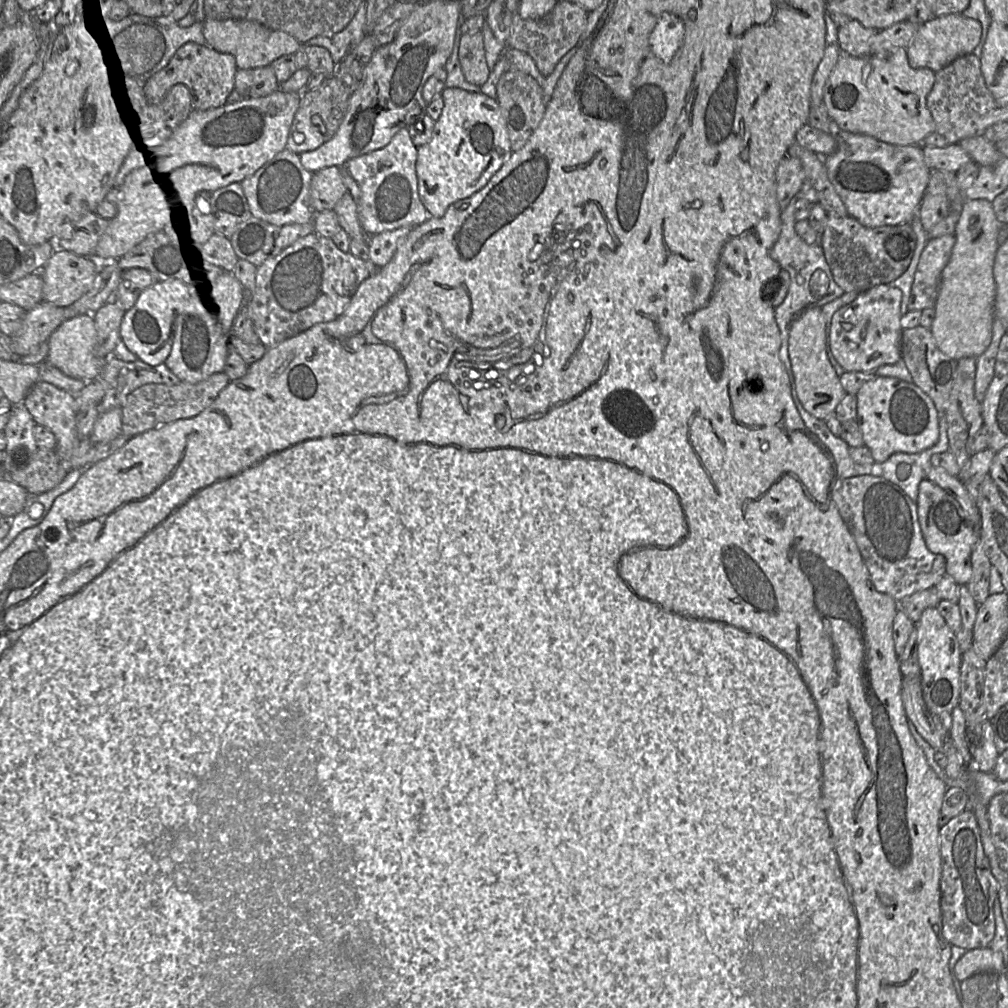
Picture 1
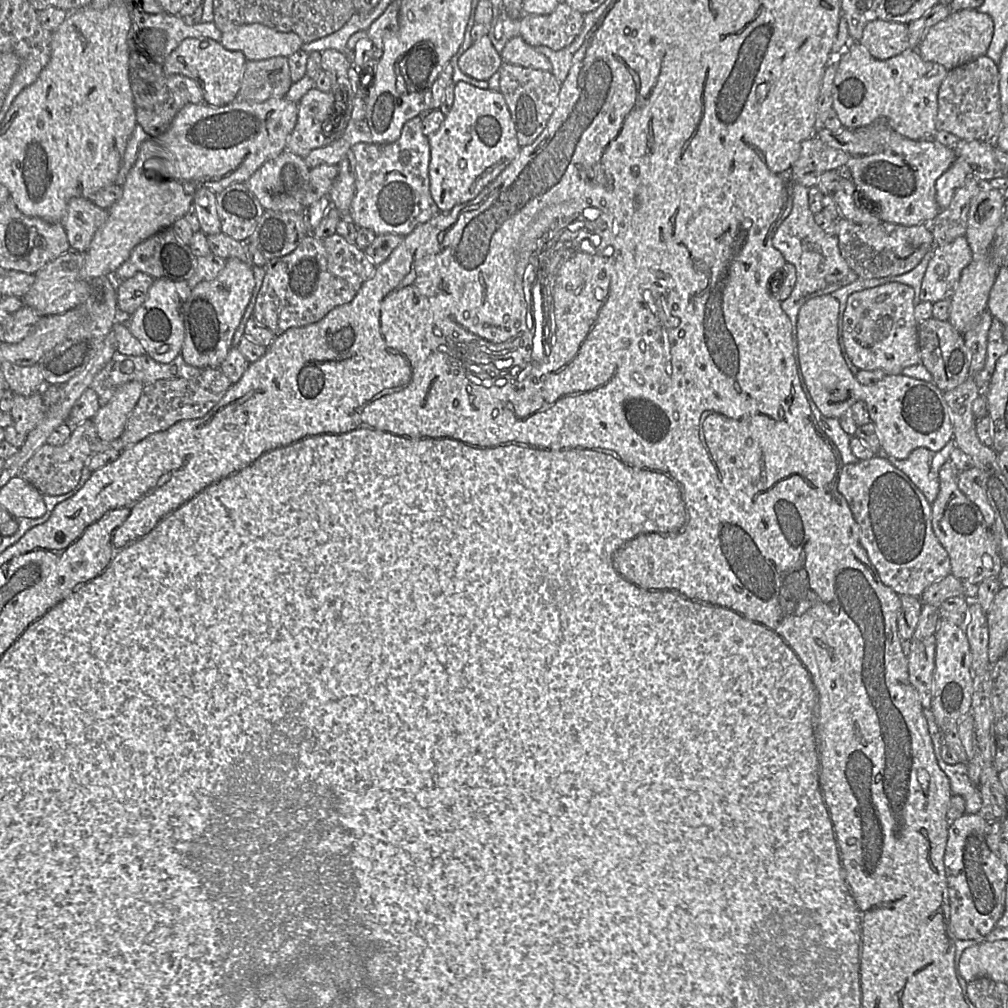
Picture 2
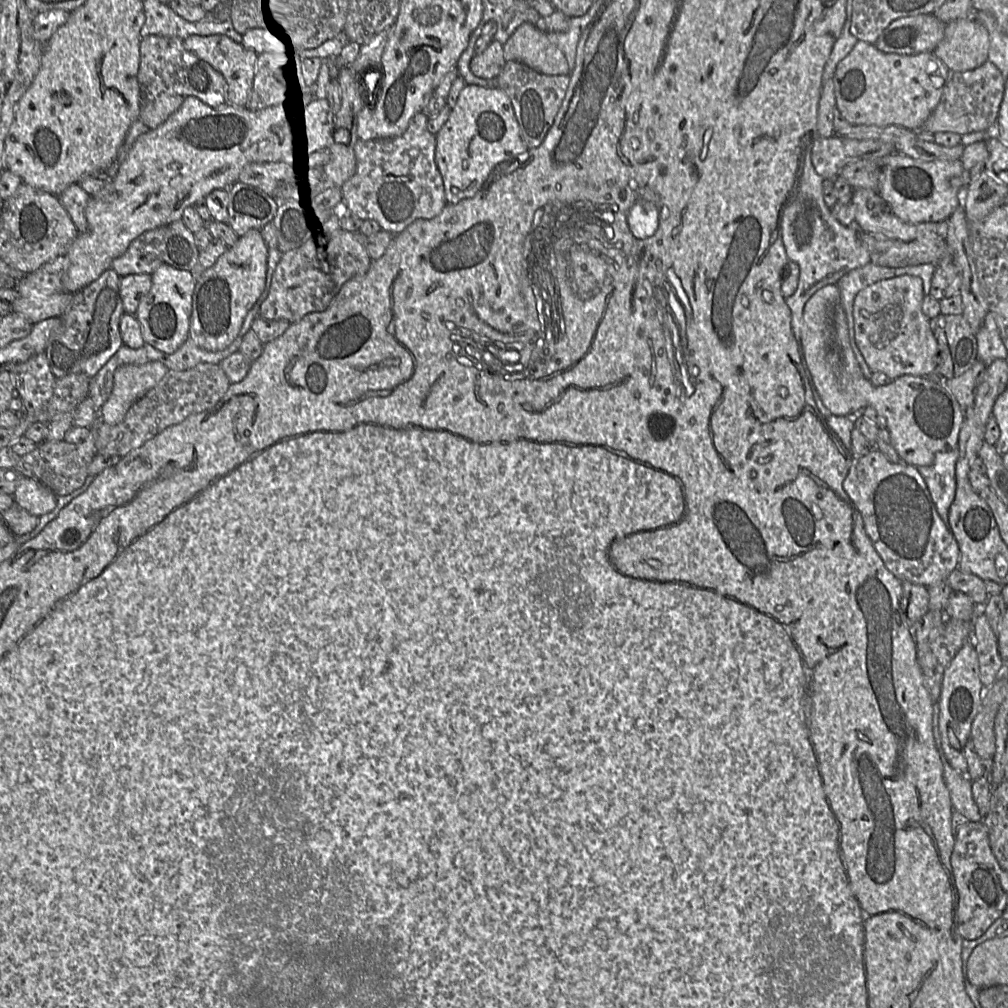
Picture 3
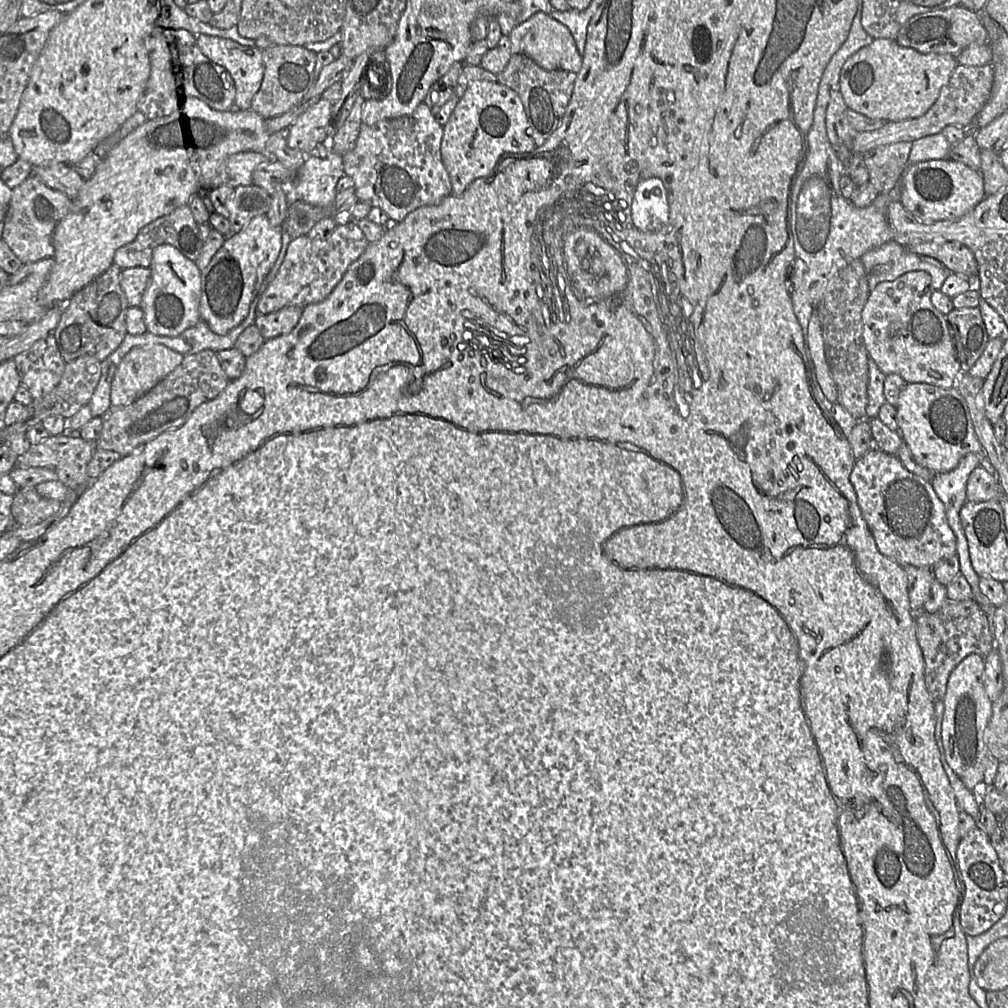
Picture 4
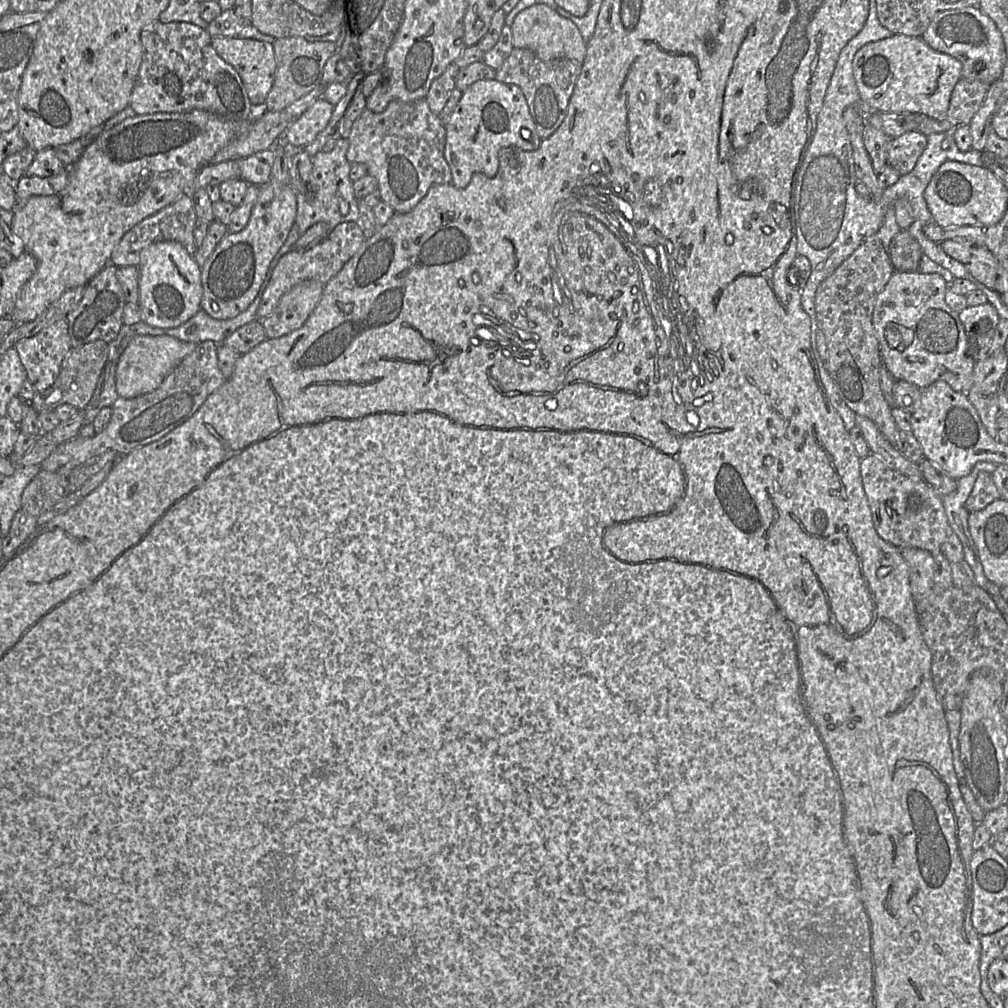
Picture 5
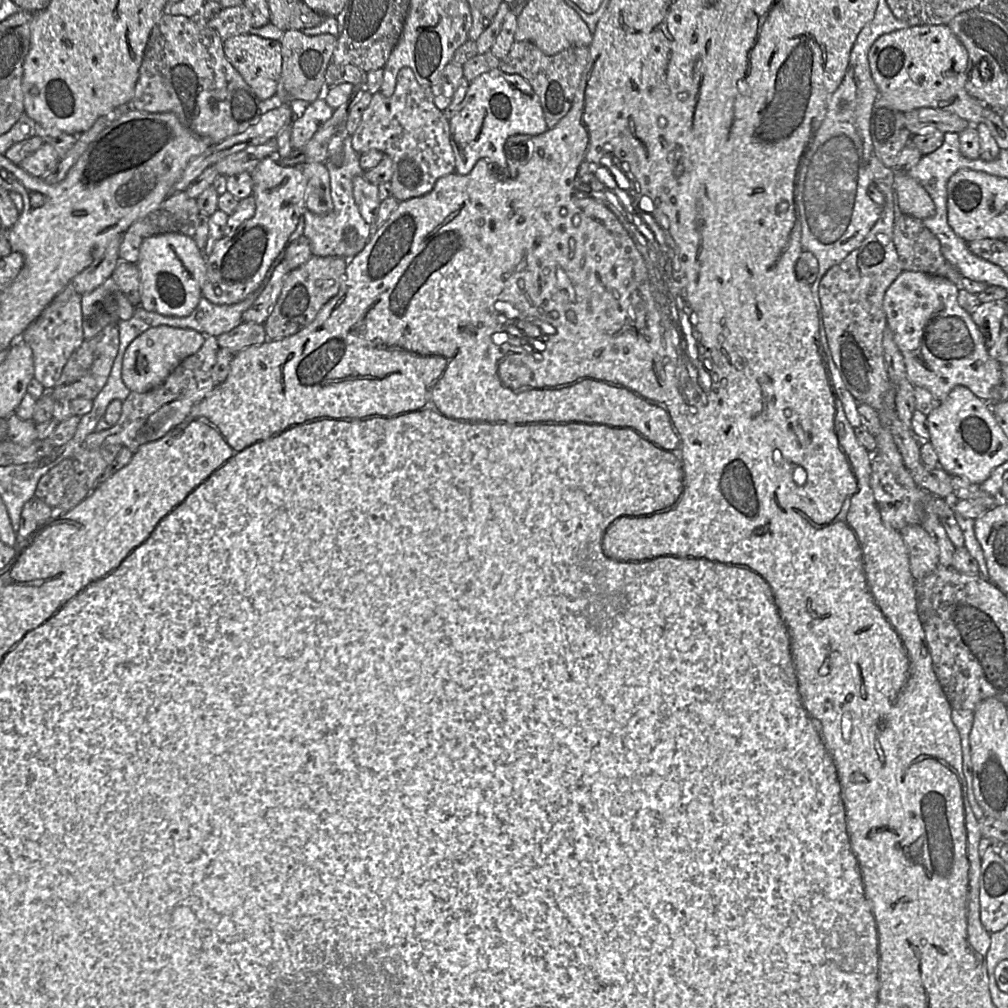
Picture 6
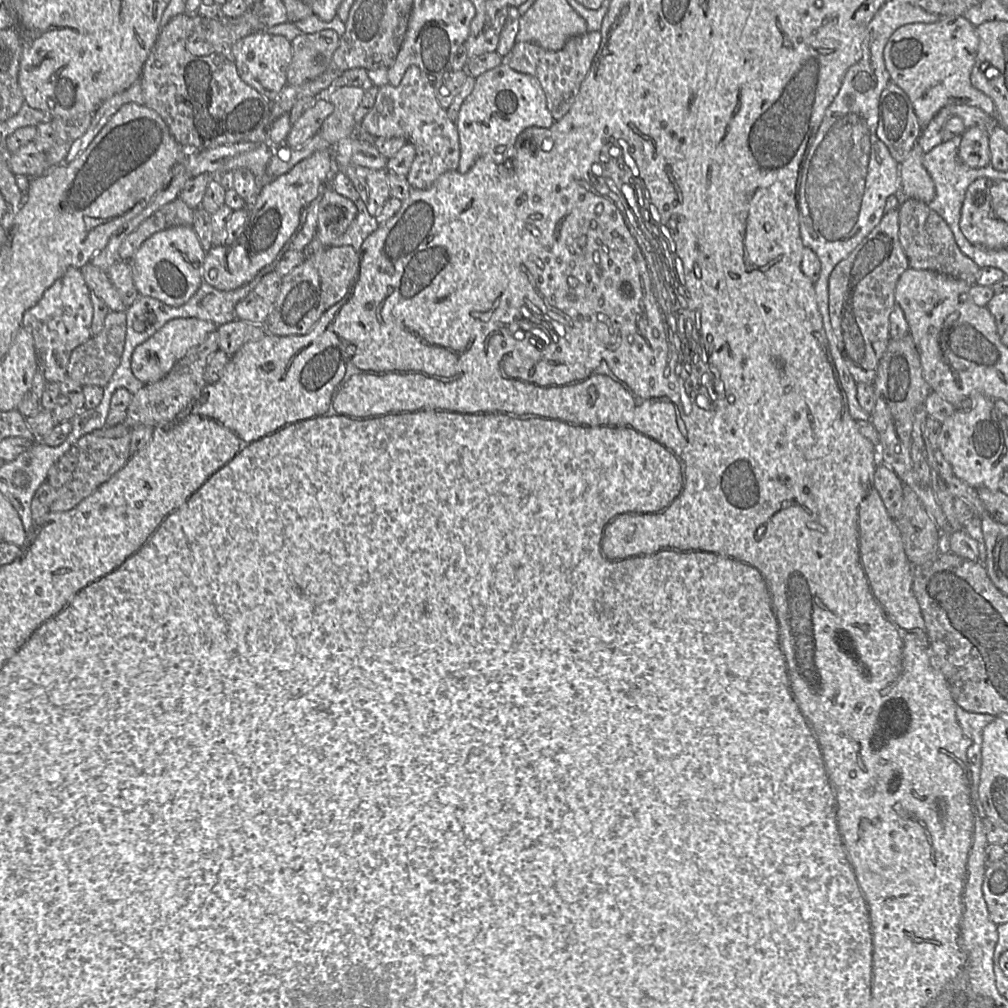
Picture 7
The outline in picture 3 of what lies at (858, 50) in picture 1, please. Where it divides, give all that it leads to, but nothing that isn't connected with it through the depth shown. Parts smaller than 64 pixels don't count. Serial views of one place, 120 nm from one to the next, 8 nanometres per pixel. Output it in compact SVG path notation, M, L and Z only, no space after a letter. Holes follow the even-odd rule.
M933 13L902 17L893 21L874 45L884 53L933 53L944 37L946 25Z

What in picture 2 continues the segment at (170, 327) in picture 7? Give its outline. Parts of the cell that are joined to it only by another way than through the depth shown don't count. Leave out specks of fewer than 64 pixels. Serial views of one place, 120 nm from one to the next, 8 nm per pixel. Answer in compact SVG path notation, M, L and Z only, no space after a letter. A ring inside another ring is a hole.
M138 381L124 383L115 391L110 401L100 407L92 418L99 439L112 441L122 434L143 388L144 384Z

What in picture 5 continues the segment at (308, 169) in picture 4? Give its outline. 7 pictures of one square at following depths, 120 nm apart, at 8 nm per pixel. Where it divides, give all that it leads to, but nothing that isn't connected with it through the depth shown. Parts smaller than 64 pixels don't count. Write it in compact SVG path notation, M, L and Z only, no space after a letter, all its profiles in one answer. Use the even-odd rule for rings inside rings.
M339 138L330 152L320 151L313 157L312 173L307 192L297 192L297 212L295 224L300 235L316 223L323 222L329 232L344 222L357 222L359 219L358 200L354 194L353 181L349 177L352 164L347 160L349 148L347 138Z

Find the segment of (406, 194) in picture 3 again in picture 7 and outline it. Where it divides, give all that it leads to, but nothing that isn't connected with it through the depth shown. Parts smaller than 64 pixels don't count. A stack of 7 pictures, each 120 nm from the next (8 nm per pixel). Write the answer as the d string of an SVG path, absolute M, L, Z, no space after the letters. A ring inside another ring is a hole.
M417 66L406 70L398 86L387 84L379 88L374 106L358 129L376 138L405 138L415 147L416 156L406 175L413 189L427 189L442 174L458 168L460 147L456 125L436 99L434 87L423 80Z

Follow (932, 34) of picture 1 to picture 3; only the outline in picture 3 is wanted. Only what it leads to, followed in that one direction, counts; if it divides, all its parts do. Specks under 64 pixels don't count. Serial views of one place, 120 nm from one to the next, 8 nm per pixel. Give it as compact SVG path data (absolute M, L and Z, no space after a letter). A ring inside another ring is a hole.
M972 18L947 23L944 37L933 50L951 72L978 68L988 60L989 33Z

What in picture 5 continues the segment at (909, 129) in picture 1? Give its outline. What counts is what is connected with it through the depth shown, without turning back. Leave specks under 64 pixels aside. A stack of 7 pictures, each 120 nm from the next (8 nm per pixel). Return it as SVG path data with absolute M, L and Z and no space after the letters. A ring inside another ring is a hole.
M892 35L861 47L853 58L853 76L862 105L873 112L920 113L943 119L948 111L952 91L961 79L963 65L957 58L932 49L921 36Z

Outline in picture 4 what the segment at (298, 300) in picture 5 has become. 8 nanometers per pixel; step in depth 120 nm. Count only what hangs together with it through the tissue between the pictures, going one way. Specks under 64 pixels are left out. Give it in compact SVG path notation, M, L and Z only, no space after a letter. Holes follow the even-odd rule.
M287 306L275 312L257 315L254 325L265 340L289 333L297 325L303 307Z

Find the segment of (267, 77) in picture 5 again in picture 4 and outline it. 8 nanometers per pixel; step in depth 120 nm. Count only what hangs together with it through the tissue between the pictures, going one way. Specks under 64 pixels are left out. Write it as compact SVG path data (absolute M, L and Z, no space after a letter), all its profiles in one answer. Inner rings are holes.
M204 34L196 35L195 42L201 53L230 73L236 92L234 107L240 110L250 110L251 101L258 92L264 76L263 50L255 45L244 46L232 39Z

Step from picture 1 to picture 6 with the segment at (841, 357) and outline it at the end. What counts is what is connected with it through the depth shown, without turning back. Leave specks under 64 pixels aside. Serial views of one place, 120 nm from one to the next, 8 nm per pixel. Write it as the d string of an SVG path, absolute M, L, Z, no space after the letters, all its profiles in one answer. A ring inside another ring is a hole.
M903 271L886 290L883 309L887 327L899 348L910 383L928 390L938 401L943 401L957 385L968 388L975 396L992 402L993 390L1002 383L1001 367L985 346L984 337L971 318L957 302L960 287L950 280L923 272Z

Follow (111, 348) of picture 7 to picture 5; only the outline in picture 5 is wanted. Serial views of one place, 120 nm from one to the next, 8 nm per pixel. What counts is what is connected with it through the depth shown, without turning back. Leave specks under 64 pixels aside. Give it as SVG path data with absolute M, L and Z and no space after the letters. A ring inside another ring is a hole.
M96 340L82 347L71 349L62 362L55 382L48 389L36 392L30 405L38 414L53 411L62 404L69 404L78 410L84 410L95 390L108 356L108 350L109 343L103 340Z

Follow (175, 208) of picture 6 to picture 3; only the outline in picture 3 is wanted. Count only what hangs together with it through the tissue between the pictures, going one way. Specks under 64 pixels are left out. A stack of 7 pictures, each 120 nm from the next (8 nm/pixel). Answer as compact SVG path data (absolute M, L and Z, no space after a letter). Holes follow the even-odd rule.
M182 219L146 231L130 243L123 255L113 260L111 268L120 277L132 274L152 275L162 264L168 264L179 270L191 271L198 262L200 253L194 237L194 234L186 228Z

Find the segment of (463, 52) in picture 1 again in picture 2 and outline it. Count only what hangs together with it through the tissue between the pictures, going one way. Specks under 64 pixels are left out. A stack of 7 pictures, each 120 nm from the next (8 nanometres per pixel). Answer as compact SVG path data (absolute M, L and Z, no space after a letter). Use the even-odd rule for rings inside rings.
M486 35L472 43L458 60L458 66L465 75L486 81L498 72L503 64L501 54Z

